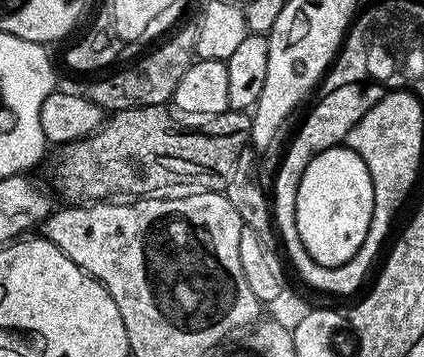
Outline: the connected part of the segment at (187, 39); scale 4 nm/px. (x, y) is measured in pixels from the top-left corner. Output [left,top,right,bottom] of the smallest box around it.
[63,23,197,111]

